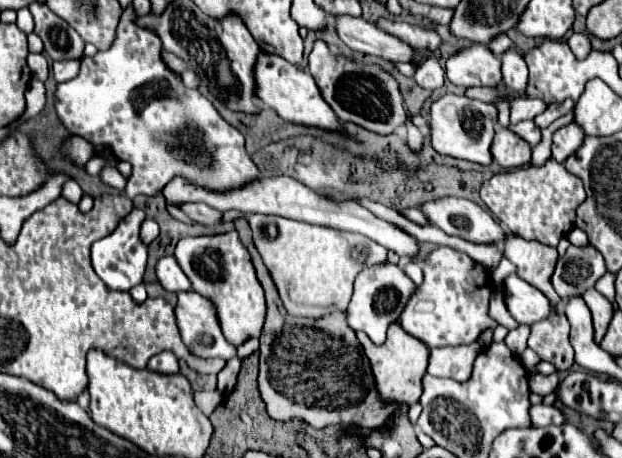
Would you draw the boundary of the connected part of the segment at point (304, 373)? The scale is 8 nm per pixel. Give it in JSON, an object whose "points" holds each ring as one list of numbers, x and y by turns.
{"points":[[235,220,239,240,249,250,257,278,265,290,267,318,261,332,261,358,259,358,259,392,267,404,267,414,273,420,303,420,309,426,325,428,333,424,349,424,361,428,381,428,395,410,393,404,381,404,377,388,371,376,369,360,355,332,345,324,345,312,337,312,331,318,323,318,323,324,315,320,315,326,297,326,277,294,277,288,261,262,259,252,253,246,247,220]]}

